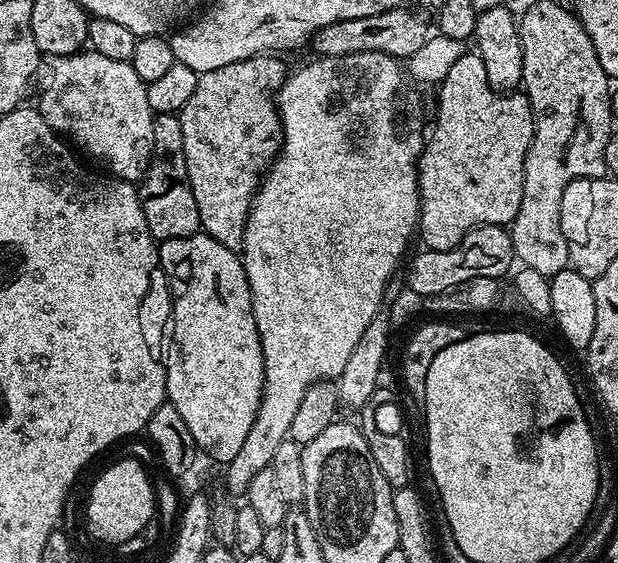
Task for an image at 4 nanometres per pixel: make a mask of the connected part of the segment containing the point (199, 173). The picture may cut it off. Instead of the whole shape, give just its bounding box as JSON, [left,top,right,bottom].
[179,55,287,251]

